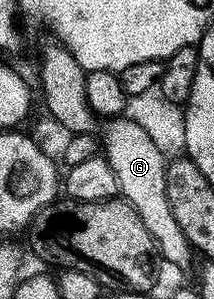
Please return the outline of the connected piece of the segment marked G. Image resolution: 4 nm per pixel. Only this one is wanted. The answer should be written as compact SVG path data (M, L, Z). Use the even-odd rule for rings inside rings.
M109 117L104 120L105 128L99 132L99 143L103 148L105 160L115 169L115 181L120 198L129 202L139 213L143 225L147 225L147 233L151 233L155 251L173 267L185 267L195 252L190 247L183 229L179 229L179 221L175 221L175 213L171 213L171 201L167 201L167 177L165 169L167 156L159 151L158 146L148 137L146 130L124 117Z

